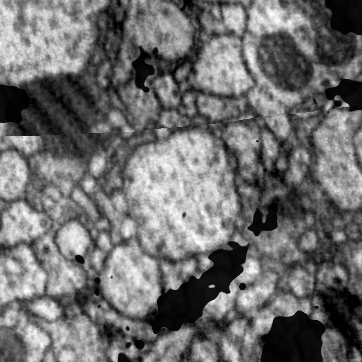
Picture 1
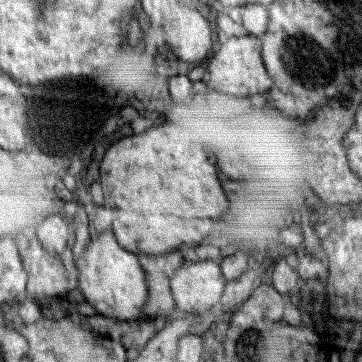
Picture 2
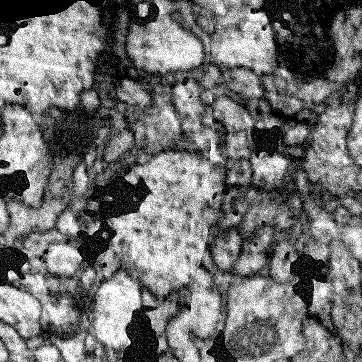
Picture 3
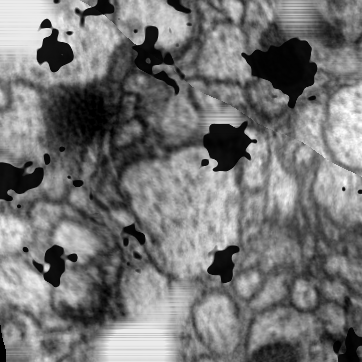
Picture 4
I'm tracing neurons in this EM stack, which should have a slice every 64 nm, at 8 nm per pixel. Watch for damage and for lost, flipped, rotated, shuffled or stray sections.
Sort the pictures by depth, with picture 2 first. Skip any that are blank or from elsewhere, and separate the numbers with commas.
2, 1, 4, 3

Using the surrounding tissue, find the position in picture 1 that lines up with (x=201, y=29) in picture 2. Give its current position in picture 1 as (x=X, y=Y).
(x=180, y=25)

